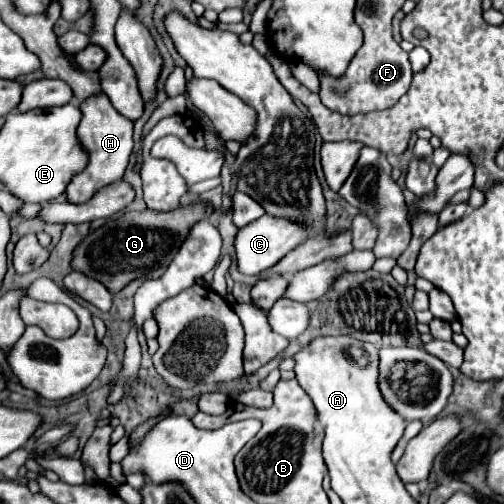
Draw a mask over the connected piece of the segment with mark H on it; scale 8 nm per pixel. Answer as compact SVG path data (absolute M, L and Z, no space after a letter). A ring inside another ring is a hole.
M95 93L91 97L87 97L87 101L79 103L79 109L83 113L83 119L77 127L77 137L79 137L89 161L87 161L87 167L83 171L75 173L71 183L67 185L67 191L65 191L67 199L75 201L75 203L87 201L103 185L119 181L125 173L125 167L127 167L131 151L133 151L133 121L119 115L105 93Z

